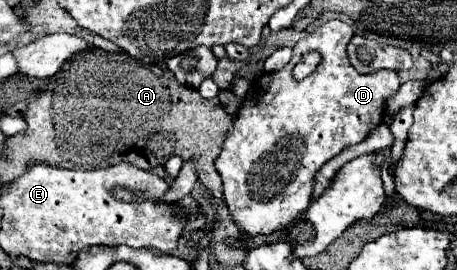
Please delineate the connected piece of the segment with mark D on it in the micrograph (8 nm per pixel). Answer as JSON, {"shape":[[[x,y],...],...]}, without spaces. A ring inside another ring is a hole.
{"shape":[[[329,20],[295,44],[293,60],[283,70],[263,74],[251,84],[243,106],[235,116],[235,126],[215,160],[215,168],[223,178],[223,198],[243,234],[257,236],[287,228],[311,204],[315,176],[321,166],[347,146],[363,142],[383,122],[385,102],[399,90],[401,78],[391,70],[359,74],[347,58],[347,44],[351,36],[353,30],[345,22]],[[307,50],[319,52],[323,62],[319,62],[319,70],[315,70],[315,74],[295,80],[291,70],[299,58],[307,54]]]}

